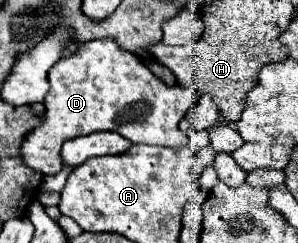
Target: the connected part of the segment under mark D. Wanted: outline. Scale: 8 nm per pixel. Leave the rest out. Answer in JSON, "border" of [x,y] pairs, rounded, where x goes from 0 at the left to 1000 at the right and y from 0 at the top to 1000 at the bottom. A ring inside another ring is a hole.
{"border":[[[352,152],[352,160],[312,160],[292,169],[279,185],[265,185],[265,202],[232,226],[225,243],[205,243],[178,267],[178,284],[164,292],[164,342],[171,366],[151,399],[151,498],[144,514],[131,514],[124,531],[111,531],[77,597],[70,597],[70,646],[77,663],[144,712],[144,720],[185,720],[205,704],[205,663],[198,663],[198,605],[245,564],[272,564],[272,556],[299,556],[319,539],[386,539],[399,556],[413,556],[419,572],[433,572],[440,588],[487,588],[487,597],[540,597],[540,605],[614,605],[628,597],[628,556],[614,556],[601,539],[601,498],[628,473],[628,457],[661,424],[661,374],[641,358],[614,358],[614,350],[554,350],[540,342],[480,259],[460,226],[446,226],[440,210],[406,202],[386,160]]]}

